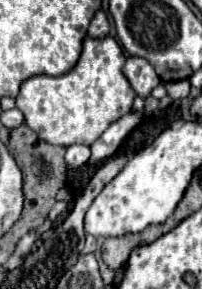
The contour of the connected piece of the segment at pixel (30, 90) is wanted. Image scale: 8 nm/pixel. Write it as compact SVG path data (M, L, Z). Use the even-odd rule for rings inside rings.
M114 38L84 40L84 50L78 64L62 76L30 76L22 82L16 96L16 108L24 114L30 126L42 140L56 146L92 144L118 118L132 110L136 92L122 74L124 52Z

